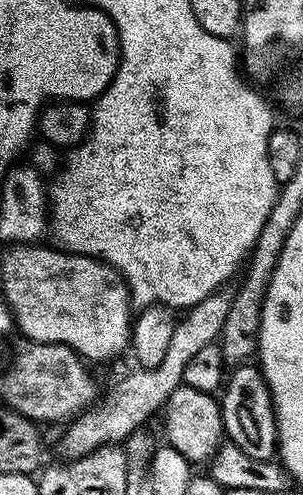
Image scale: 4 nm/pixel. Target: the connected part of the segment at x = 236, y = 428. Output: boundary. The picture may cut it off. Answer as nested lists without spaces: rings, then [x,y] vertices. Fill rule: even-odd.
[[[245,362],[235,370],[232,376],[230,374],[221,392],[226,439],[249,458],[275,460],[279,446],[279,427],[275,421],[275,403],[267,379],[263,376],[263,369],[254,363]]]

